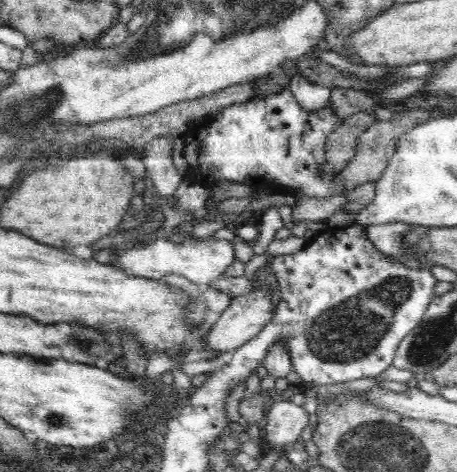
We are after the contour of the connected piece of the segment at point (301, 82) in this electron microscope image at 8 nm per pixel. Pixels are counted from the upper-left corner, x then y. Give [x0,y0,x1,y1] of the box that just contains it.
[276,60,331,113]

